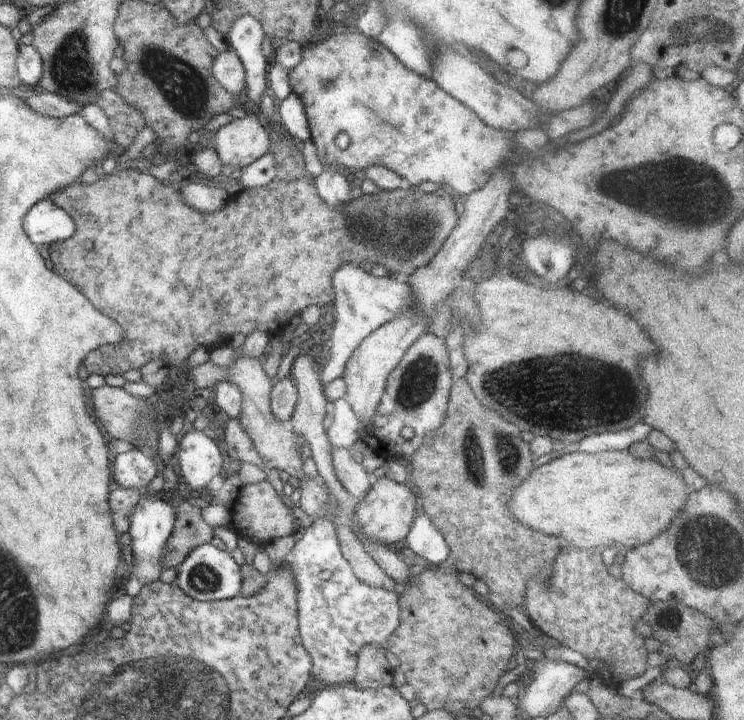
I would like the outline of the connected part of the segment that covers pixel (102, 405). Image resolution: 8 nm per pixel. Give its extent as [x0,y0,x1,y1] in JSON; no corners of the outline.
[92,383,159,458]

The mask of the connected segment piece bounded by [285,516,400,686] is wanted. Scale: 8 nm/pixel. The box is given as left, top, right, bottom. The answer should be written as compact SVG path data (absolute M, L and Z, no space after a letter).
M320 516L313 521L285 558L298 586L298 632L303 647L312 659L312 676L325 686L348 685L352 684L356 676L360 648L372 644L388 648L388 640L392 640L392 634L400 624L398 595L384 588L372 588L356 578L352 567L340 552L338 532L332 524L332 516Z

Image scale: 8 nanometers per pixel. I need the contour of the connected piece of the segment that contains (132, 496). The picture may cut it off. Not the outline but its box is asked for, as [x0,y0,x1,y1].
[109,486,157,535]

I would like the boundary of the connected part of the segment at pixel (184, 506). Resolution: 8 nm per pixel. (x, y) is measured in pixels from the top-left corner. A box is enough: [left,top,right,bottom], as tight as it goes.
[162,501,213,570]

